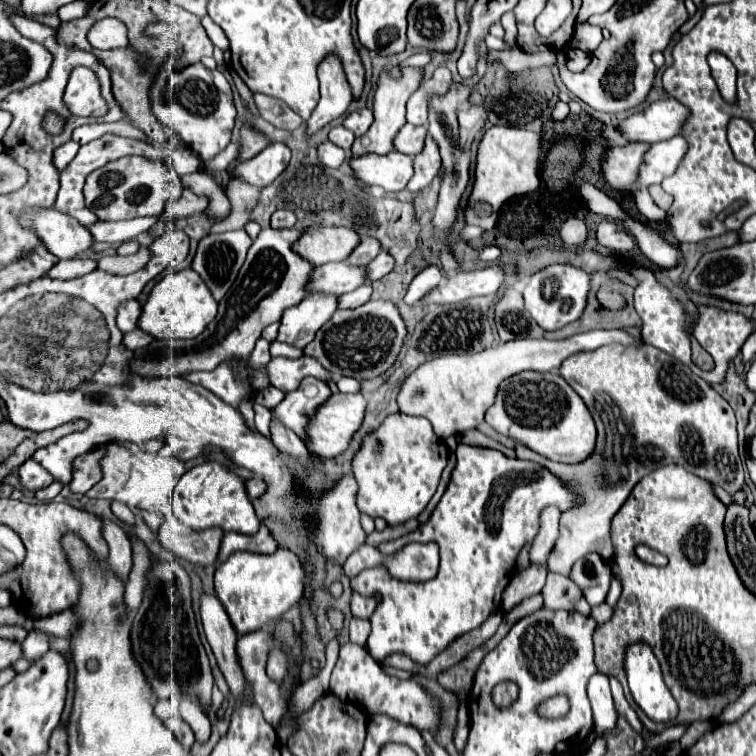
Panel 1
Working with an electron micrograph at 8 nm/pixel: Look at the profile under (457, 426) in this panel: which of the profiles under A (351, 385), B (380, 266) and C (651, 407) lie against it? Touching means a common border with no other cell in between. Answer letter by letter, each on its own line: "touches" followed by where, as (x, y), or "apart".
A: apart
B: apart
C: touches (597, 348)

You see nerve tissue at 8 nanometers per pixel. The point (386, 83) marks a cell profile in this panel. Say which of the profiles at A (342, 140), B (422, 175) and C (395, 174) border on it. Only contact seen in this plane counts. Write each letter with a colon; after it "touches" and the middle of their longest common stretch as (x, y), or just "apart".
A: touches (352, 145)
B: apart
C: touches (371, 153)

